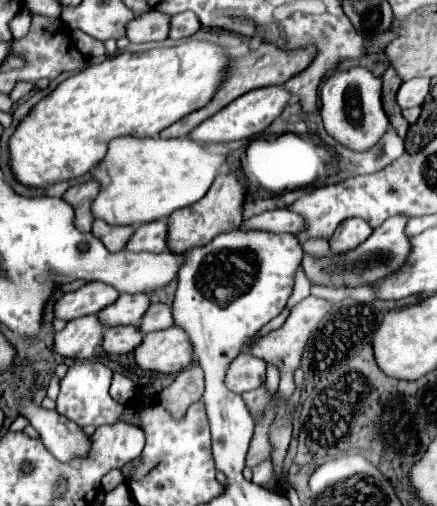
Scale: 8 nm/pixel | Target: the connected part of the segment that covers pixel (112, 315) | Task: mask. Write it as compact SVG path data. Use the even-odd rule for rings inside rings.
M122 293L112 305L98 311L98 319L104 321L106 327L116 325L136 325L140 317L146 313L150 305L150 297L146 293Z

